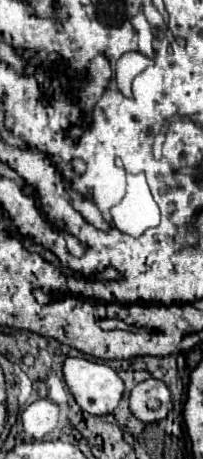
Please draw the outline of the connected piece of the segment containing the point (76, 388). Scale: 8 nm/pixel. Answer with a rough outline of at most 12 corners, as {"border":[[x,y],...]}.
{"border":[[68,357],[64,379],[76,403],[106,415],[124,383],[104,363]]}

